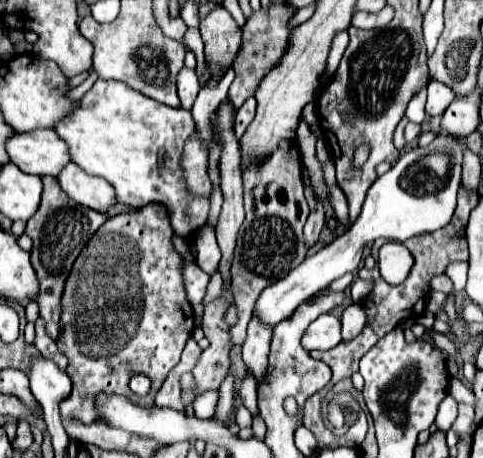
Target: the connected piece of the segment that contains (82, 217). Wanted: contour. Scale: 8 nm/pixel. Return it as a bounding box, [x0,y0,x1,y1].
[25,177,105,339]

